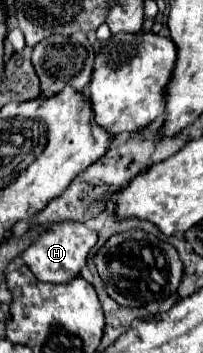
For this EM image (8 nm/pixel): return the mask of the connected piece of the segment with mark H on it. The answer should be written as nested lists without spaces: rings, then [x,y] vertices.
[[[62,221],[62,223],[56,223],[54,227],[50,227],[48,231],[44,231],[40,235],[40,239],[36,239],[36,243],[32,243],[22,253],[22,259],[32,269],[36,279],[40,279],[44,283],[56,283],[56,285],[68,283],[80,275],[82,267],[86,267],[88,255],[90,255],[92,247],[96,245],[96,241],[98,241],[98,233],[90,227],[86,227],[84,223]]]

